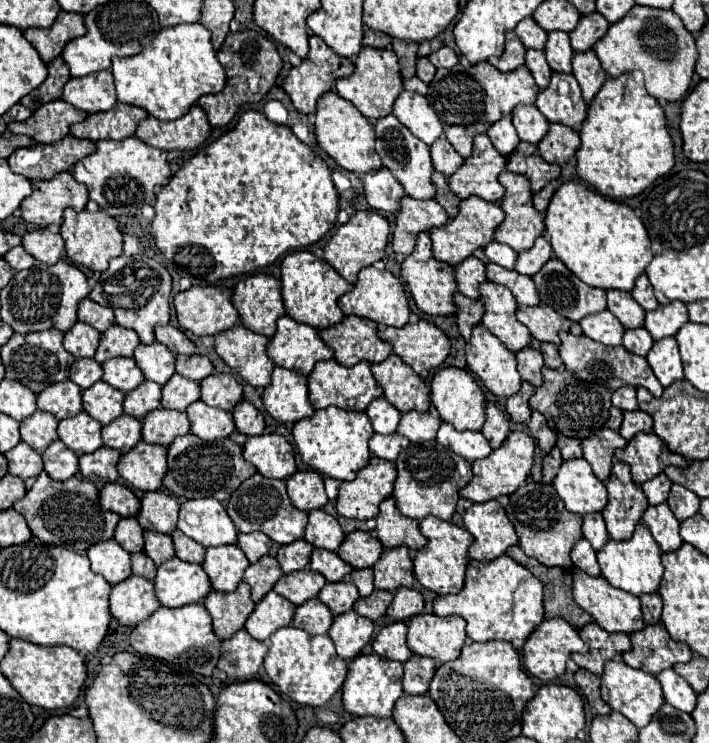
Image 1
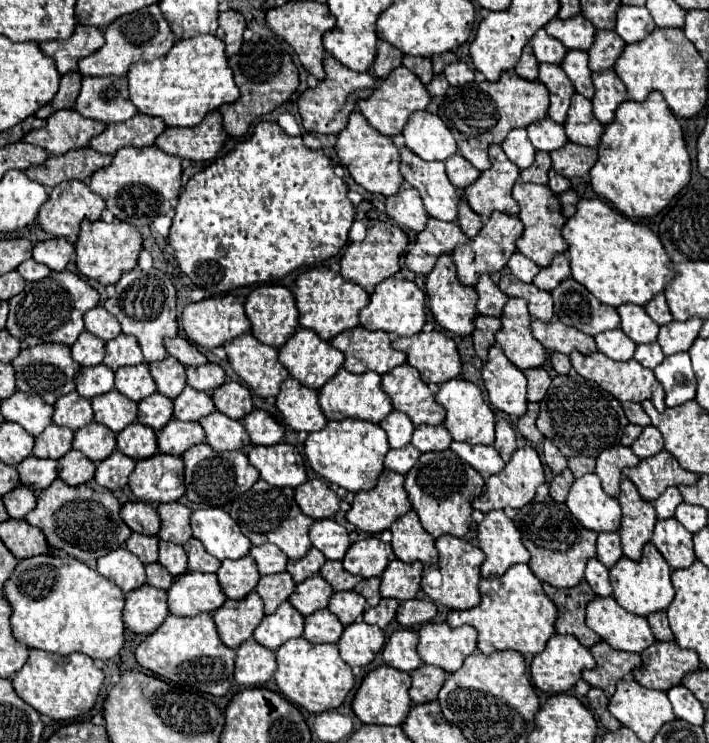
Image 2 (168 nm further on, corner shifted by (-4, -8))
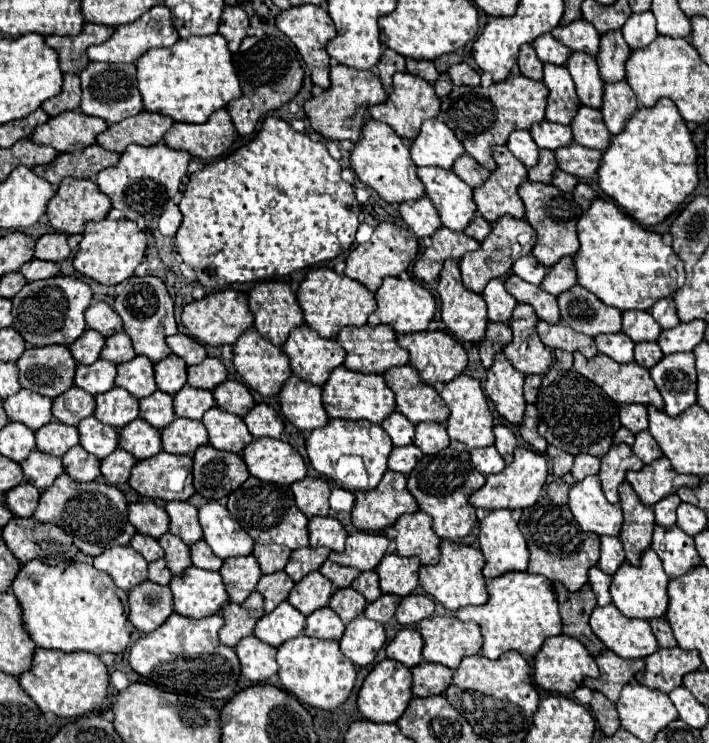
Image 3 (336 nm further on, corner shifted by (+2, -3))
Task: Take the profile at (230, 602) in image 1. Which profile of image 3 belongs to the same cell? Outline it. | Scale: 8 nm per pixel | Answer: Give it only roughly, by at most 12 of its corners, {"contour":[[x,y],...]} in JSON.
{"contour":[[253,592],[243,604],[221,610],[219,640],[235,646],[253,634],[263,614],[263,596]]}

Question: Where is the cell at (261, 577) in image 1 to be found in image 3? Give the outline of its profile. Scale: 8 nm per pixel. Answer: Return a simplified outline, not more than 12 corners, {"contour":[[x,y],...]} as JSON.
{"contour":[[285,572],[261,576],[265,612],[287,600],[295,582]]}

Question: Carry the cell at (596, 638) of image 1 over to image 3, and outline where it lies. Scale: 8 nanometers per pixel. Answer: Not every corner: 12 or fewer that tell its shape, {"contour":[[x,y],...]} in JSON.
{"contour":[[611,650],[595,660],[597,680],[583,686],[605,694],[613,704],[623,686],[645,670],[643,660],[623,660]]}

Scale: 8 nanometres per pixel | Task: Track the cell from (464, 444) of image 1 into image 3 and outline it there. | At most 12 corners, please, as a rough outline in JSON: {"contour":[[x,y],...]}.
{"contour":[[493,446],[471,450],[481,474],[499,474],[503,458]]}

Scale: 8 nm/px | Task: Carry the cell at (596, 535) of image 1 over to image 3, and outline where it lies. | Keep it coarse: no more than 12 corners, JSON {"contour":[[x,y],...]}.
{"contour":[[601,536],[599,568],[613,576],[625,552],[619,538]]}

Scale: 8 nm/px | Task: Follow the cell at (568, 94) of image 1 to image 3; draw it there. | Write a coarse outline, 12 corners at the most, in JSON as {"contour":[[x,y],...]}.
{"contour":[[581,106],[573,118],[575,142],[605,152],[611,134],[599,110]]}

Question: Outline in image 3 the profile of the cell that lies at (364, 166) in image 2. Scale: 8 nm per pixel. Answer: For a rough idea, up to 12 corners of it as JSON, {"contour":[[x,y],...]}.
{"contour":[[369,120],[351,152],[389,204],[425,196],[409,142]]}

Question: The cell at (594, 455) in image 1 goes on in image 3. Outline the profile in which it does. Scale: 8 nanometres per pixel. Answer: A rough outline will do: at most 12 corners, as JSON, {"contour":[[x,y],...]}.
{"contour":[[627,444],[611,446],[601,458],[607,500],[619,504],[619,484],[643,462]]}

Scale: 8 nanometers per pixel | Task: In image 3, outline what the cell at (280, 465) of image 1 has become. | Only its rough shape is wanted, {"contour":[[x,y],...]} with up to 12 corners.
{"contour":[[255,438],[243,450],[251,476],[293,484],[307,474],[283,440]]}

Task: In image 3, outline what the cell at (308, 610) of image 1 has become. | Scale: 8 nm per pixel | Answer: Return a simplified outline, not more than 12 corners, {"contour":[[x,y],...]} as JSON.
{"contour":[[329,606],[307,616],[307,636],[341,640],[345,624]]}

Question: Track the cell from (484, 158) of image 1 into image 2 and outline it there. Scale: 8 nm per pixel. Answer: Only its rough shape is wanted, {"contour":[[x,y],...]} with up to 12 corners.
{"contour":[[501,145],[489,147],[491,167],[465,189],[483,219],[517,215],[511,187],[519,167]]}

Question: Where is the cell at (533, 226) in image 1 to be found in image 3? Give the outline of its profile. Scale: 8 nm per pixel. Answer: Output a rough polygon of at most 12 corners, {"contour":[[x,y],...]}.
{"contour":[[553,184],[519,186],[547,268],[579,250],[583,210]]}

